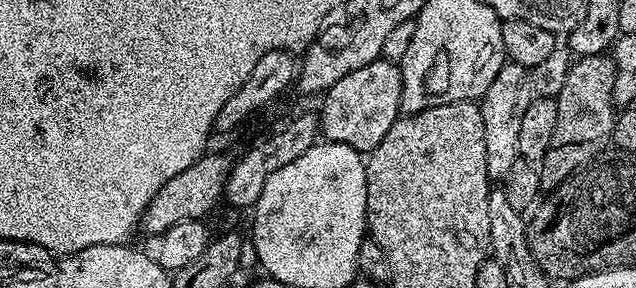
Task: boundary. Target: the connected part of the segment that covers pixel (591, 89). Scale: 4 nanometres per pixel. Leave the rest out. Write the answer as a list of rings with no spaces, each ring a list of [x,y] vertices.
[[[607,54],[578,57],[569,68],[563,88],[557,100],[556,129],[546,151],[545,158],[539,162],[540,189],[548,192],[572,173],[598,159],[611,144],[617,108],[614,103],[612,86],[616,82],[614,59]]]

